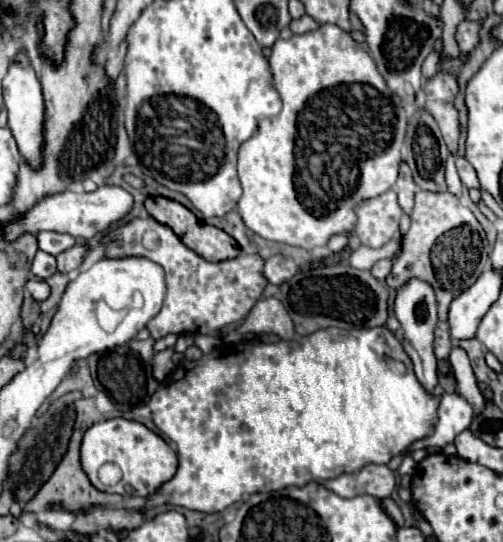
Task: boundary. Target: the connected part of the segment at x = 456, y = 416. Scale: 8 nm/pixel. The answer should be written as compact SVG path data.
M440 392L440 404L438 404L438 424L434 434L419 440L408 447L404 453L423 448L444 448L452 444L456 434L466 430L472 422L472 410L470 404L456 392Z

